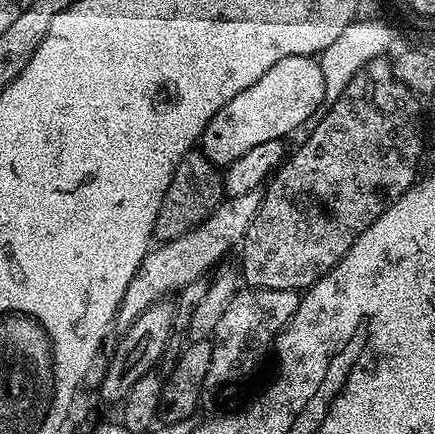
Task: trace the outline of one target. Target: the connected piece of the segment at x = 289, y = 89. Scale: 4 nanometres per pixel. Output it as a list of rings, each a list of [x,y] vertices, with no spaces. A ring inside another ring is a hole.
[[[287,56],[285,60],[279,60],[279,64],[267,68],[251,88],[243,88],[243,92],[227,100],[227,104],[211,116],[207,128],[201,133],[199,149],[214,166],[227,167],[239,160],[243,152],[255,148],[255,144],[267,144],[267,140],[276,138],[288,139],[288,134],[299,129],[309,117],[312,119],[322,109],[323,103],[323,73],[318,59],[313,56]]]

